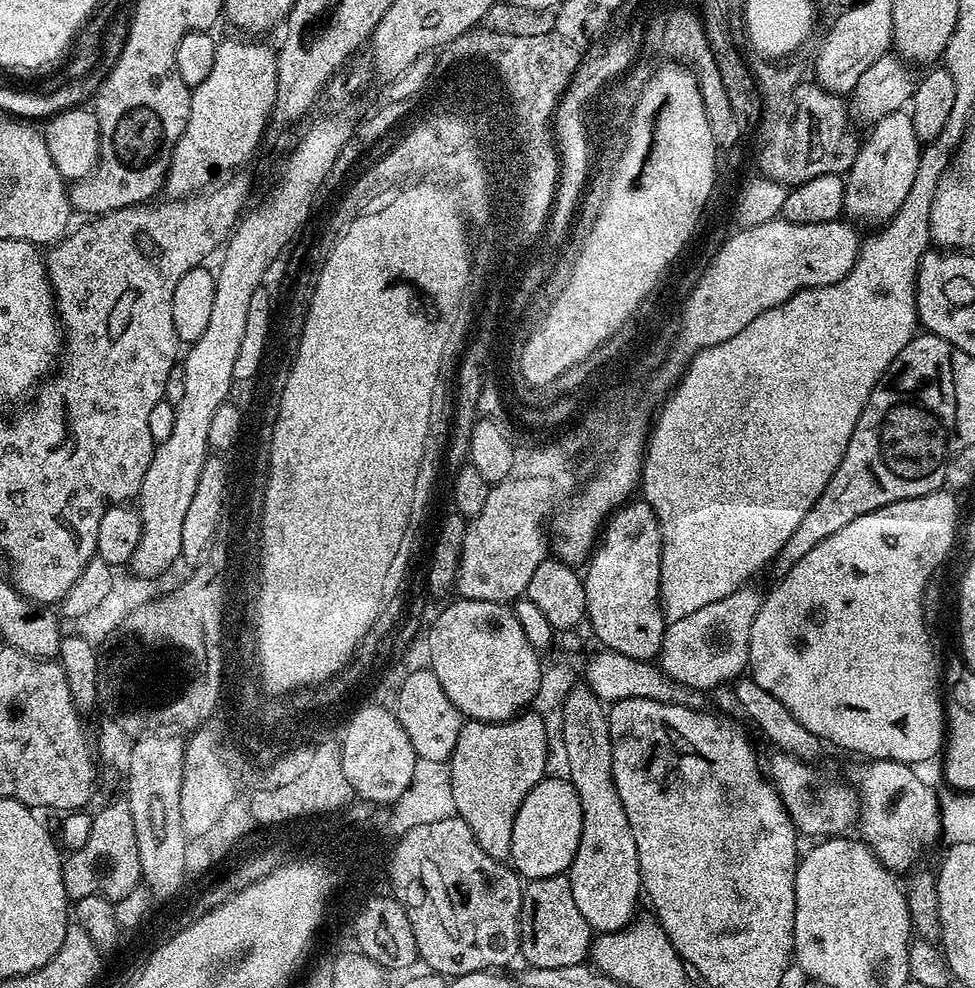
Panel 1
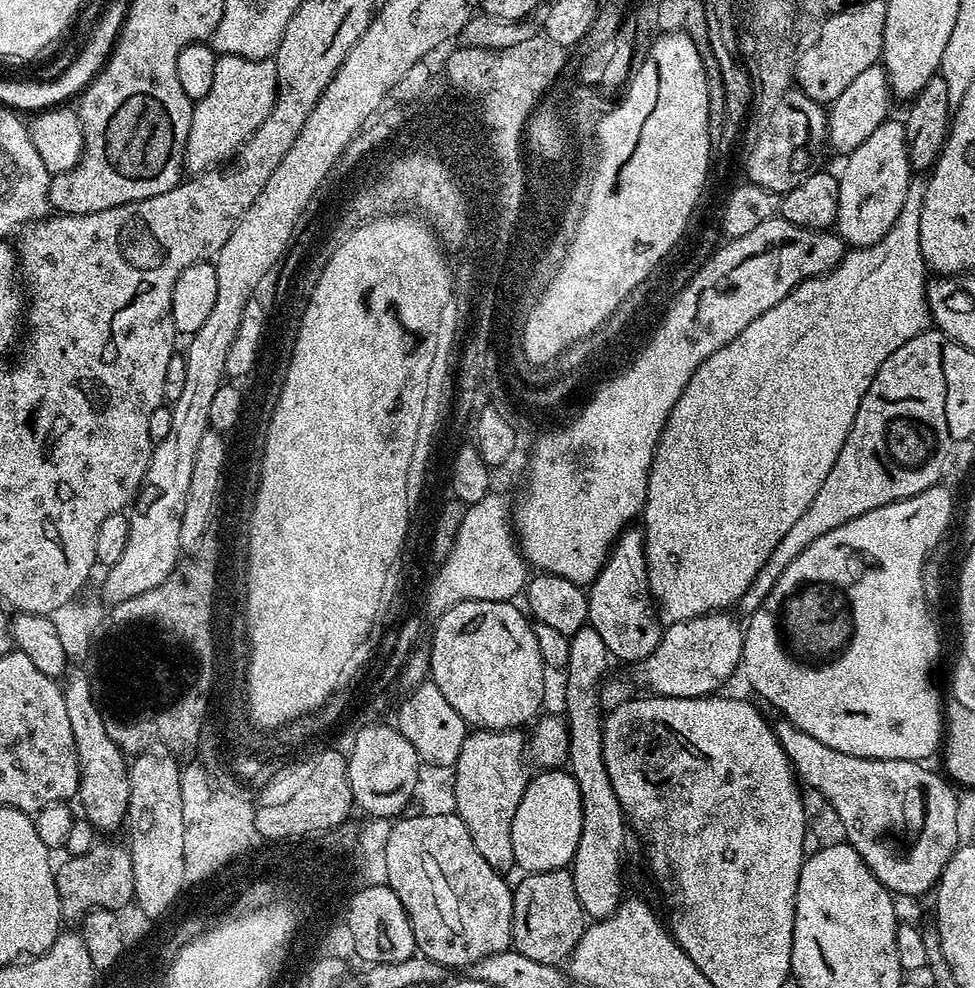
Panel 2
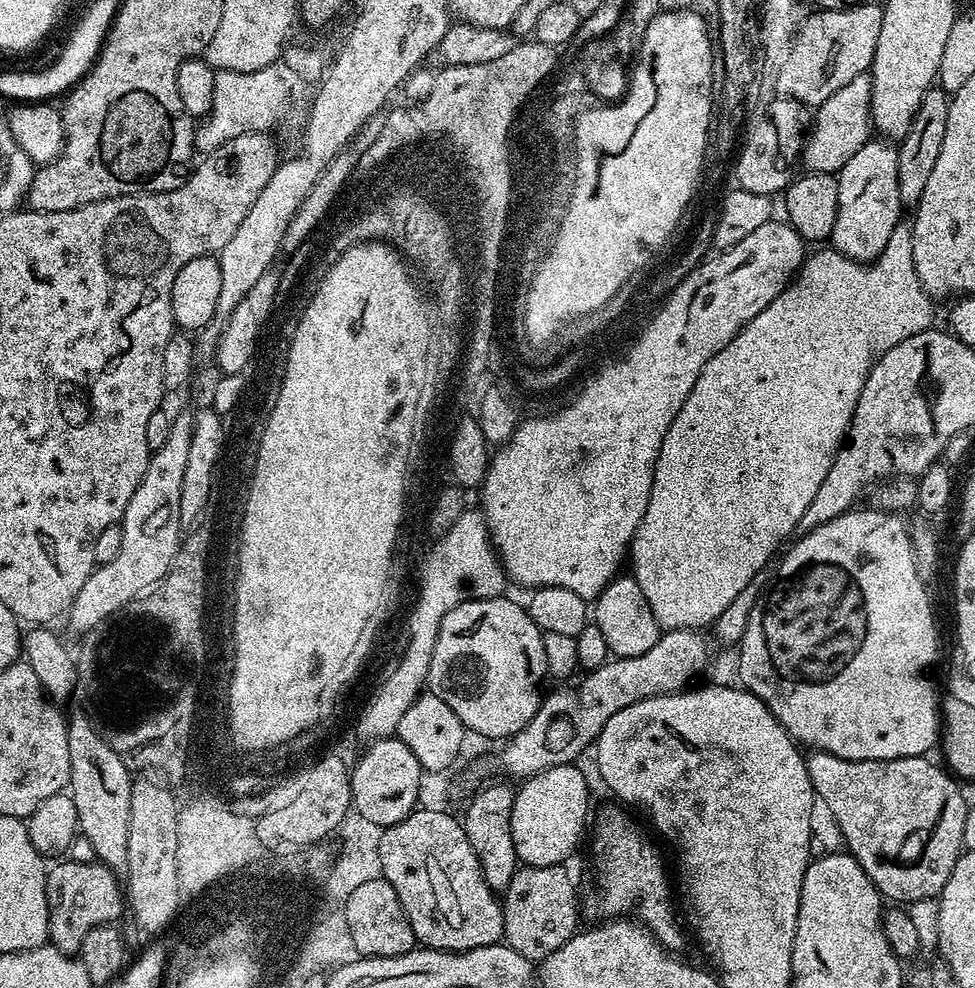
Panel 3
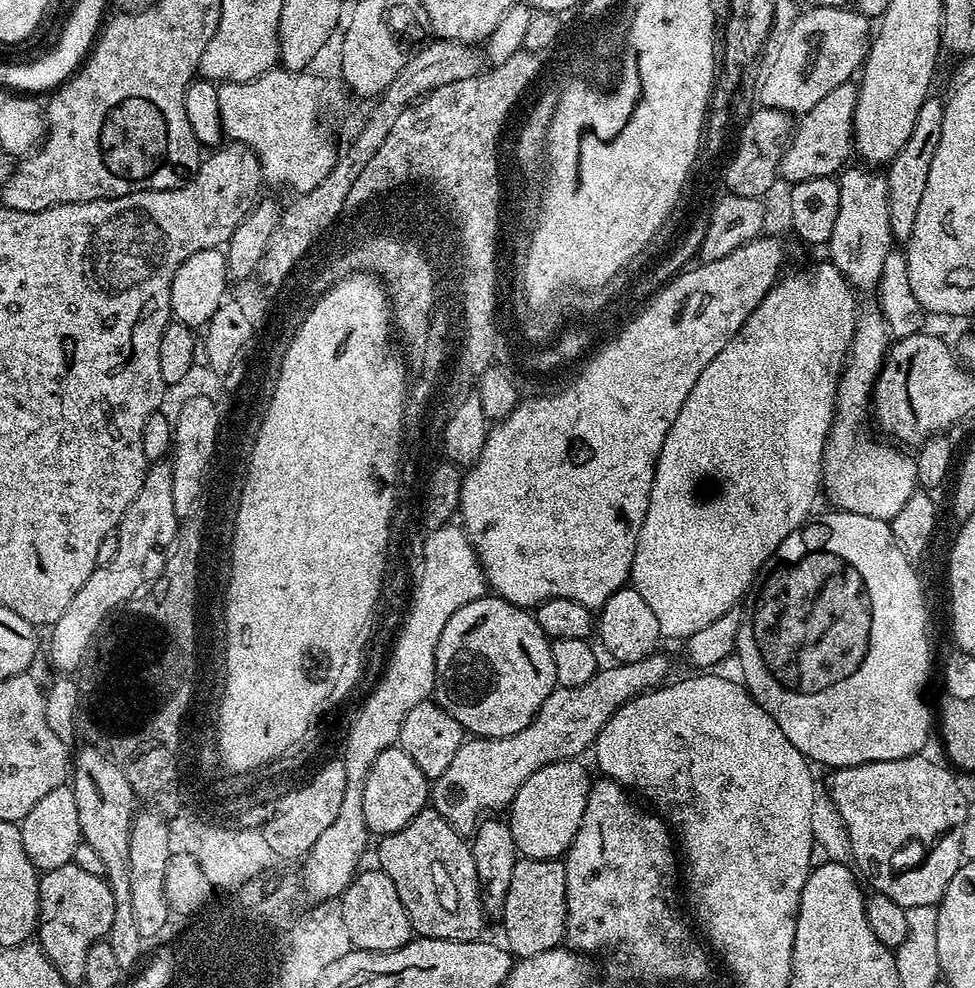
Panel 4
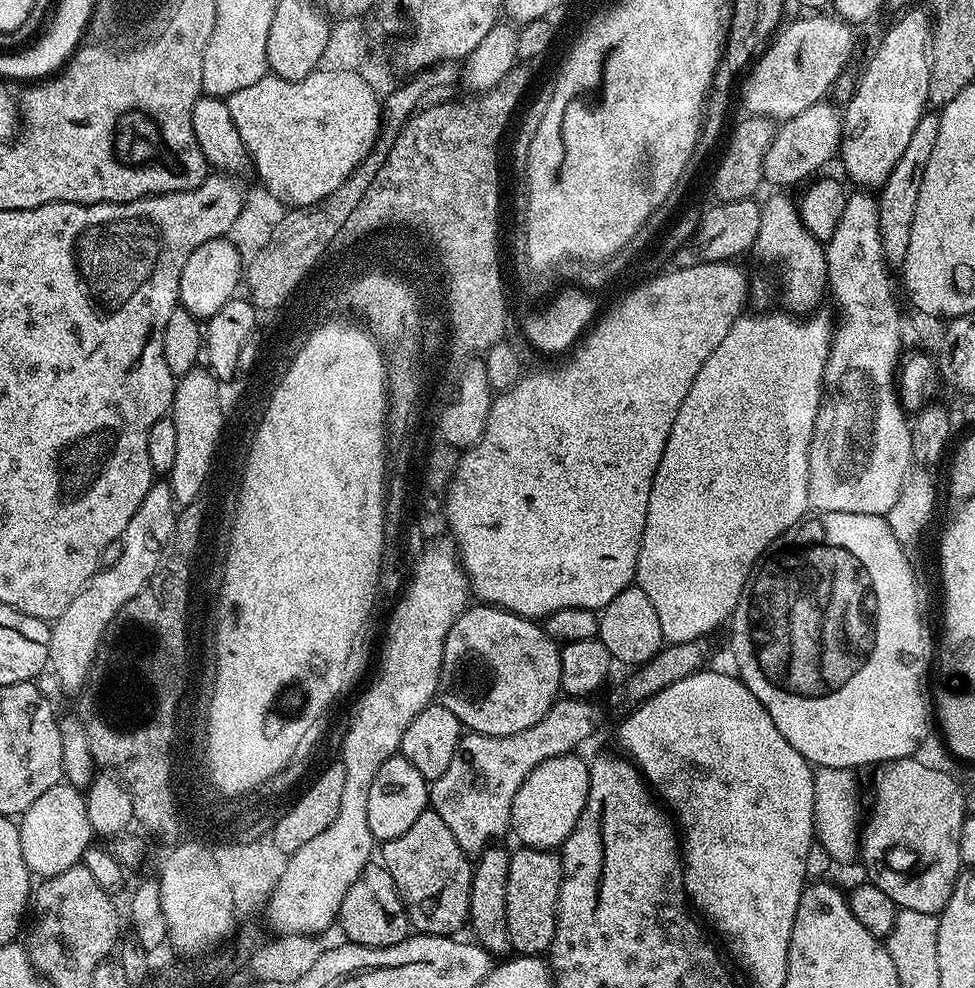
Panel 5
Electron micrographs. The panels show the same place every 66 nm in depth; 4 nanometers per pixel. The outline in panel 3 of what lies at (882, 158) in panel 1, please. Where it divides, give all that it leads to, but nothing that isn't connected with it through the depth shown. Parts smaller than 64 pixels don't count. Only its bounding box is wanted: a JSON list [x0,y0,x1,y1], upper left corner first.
[831,138,902,264]

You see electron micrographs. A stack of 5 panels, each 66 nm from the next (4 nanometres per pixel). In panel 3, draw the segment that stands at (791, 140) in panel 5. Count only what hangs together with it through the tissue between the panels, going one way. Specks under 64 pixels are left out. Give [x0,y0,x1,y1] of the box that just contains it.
[802,74,872,173]

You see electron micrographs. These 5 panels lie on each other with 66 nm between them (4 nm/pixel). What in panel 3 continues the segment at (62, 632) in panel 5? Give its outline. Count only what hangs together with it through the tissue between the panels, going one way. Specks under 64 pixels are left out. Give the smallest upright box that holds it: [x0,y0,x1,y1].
[66,411,193,634]

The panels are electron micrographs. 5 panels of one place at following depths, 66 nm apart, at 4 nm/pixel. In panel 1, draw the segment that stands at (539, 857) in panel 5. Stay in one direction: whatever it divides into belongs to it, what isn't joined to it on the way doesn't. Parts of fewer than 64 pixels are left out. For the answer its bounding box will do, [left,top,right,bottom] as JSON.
[520,875,594,968]

